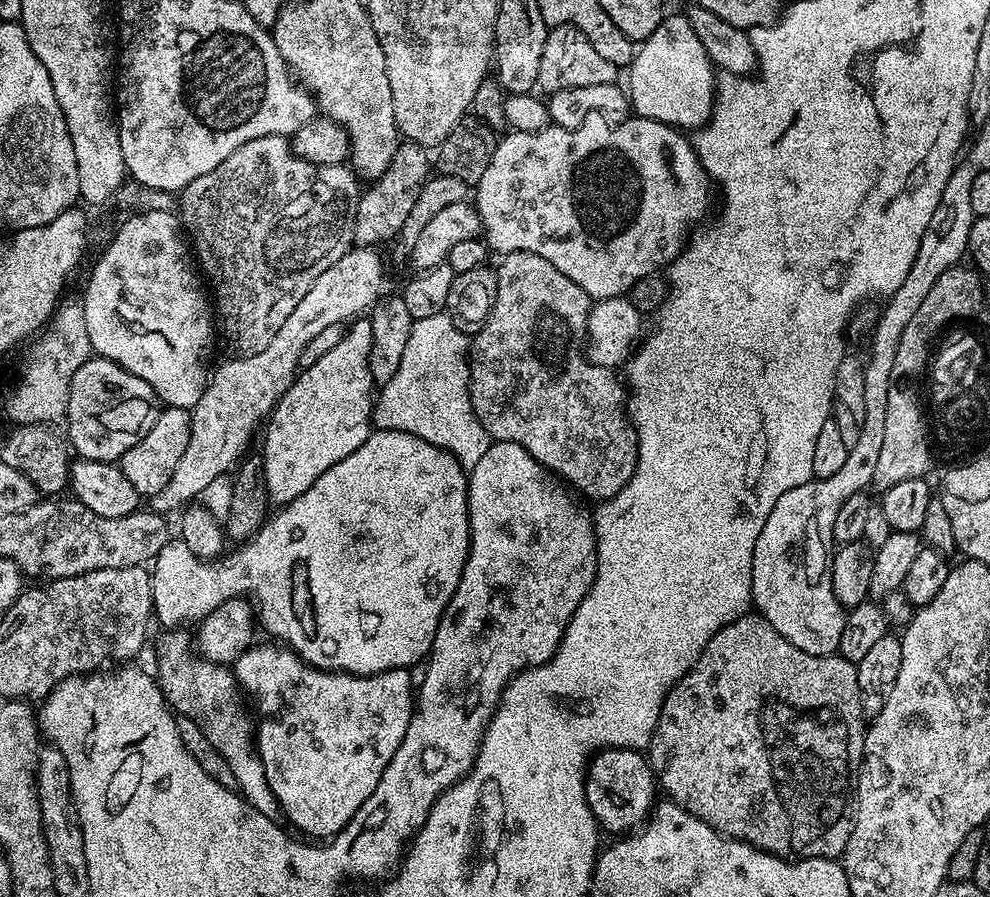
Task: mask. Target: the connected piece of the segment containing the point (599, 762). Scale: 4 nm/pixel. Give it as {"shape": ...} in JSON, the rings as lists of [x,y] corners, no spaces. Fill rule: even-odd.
{"shape":[[[605,748],[595,753],[588,766],[584,789],[596,823],[605,833],[628,834],[639,829],[658,800],[658,781],[647,755],[634,748]]]}

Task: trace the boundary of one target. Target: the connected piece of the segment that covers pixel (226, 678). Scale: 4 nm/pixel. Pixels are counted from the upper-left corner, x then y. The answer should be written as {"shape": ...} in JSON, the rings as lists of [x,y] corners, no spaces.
{"shape":[[[184,630],[165,631],[165,636],[156,648],[154,672],[169,708],[176,716],[190,718],[190,722],[194,722],[194,726],[206,734],[210,746],[214,746],[214,750],[226,758],[226,766],[230,766],[236,788],[246,803],[266,814],[266,818],[279,821],[282,816],[280,803],[276,801],[274,790],[266,780],[264,763],[254,739],[254,716],[244,709],[245,697],[236,680],[235,671],[231,667],[204,659],[194,647],[193,637],[191,640],[180,631]]]}

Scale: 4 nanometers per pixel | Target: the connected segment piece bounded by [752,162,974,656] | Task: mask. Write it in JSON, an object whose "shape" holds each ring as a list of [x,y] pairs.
{"shape":[[[963,162],[953,167],[946,190],[942,190],[942,198],[938,198],[938,206],[934,214],[930,214],[930,222],[918,242],[918,254],[914,266],[910,266],[910,274],[906,274],[902,286],[887,297],[885,304],[888,305],[880,312],[872,334],[872,357],[864,360],[866,414],[859,421],[858,443],[854,449],[848,450],[845,464],[830,474],[830,478],[814,478],[776,497],[774,510],[768,512],[766,526],[760,528],[758,542],[752,544],[752,604],[755,611],[764,616],[766,622],[786,638],[786,642],[794,642],[794,646],[806,650],[806,654],[830,656],[842,642],[846,610],[834,594],[830,567],[834,514],[838,514],[842,502],[846,502],[850,494],[865,491],[872,484],[886,426],[886,394],[894,382],[894,362],[906,322],[914,318],[918,306],[922,306],[922,298],[930,294],[934,282],[942,278],[944,271],[965,259],[974,219],[970,210],[972,173],[973,169],[967,168]]]}

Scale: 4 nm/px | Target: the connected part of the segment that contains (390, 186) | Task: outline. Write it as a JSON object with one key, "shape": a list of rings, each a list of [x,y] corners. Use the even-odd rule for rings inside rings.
{"shape":[[[402,142],[396,147],[394,158],[390,158],[390,166],[386,166],[386,171],[361,191],[360,200],[356,203],[352,239],[357,245],[380,246],[383,240],[395,241],[402,230],[402,222],[406,222],[418,194],[422,194],[422,186],[430,178],[428,156],[421,144]]]}

